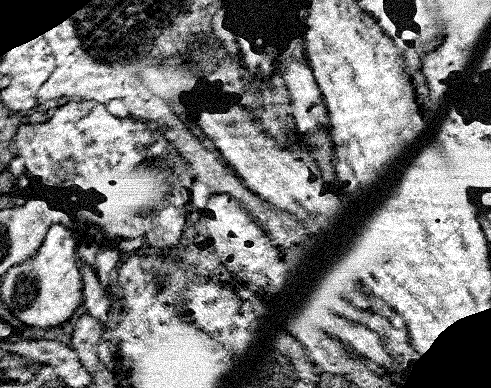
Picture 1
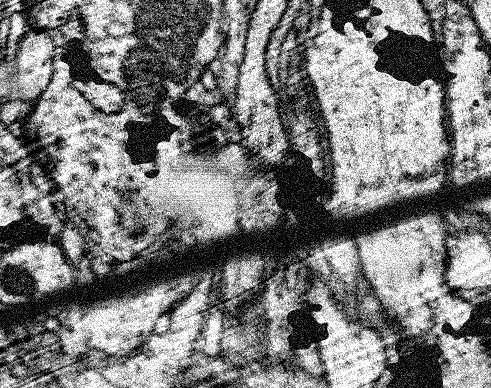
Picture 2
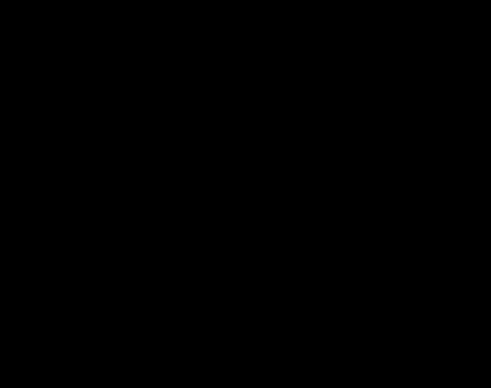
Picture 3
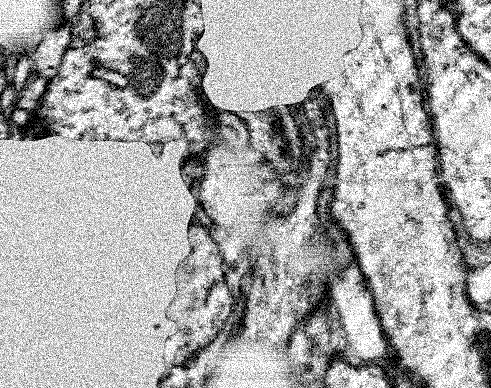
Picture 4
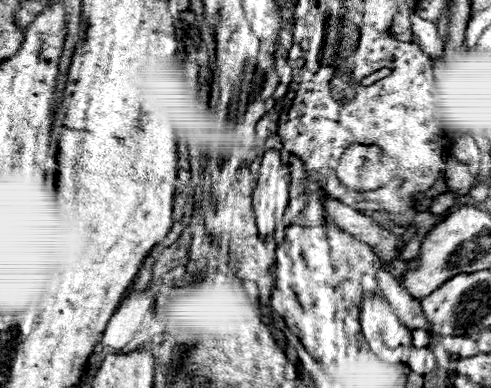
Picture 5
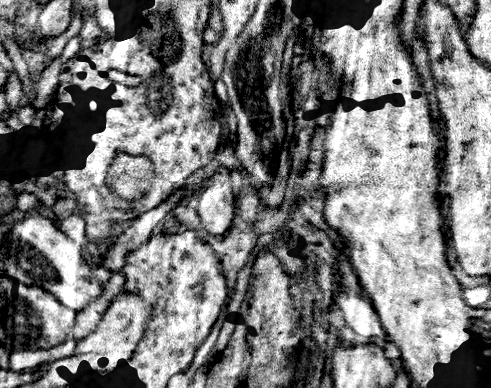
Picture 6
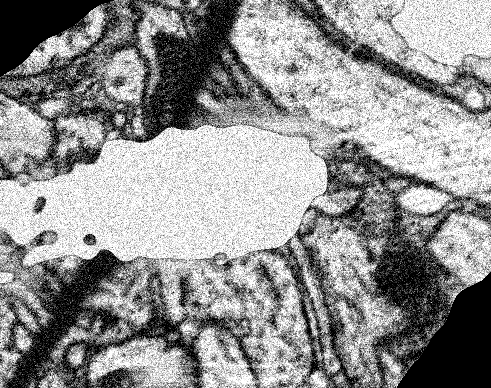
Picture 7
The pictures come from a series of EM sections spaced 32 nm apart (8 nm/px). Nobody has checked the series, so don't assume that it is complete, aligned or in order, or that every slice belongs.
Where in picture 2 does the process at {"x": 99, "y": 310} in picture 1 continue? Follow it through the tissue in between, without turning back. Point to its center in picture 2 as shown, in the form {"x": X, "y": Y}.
{"x": 72, "y": 242}

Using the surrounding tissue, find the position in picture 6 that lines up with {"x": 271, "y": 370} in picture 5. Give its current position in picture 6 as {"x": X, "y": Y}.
{"x": 241, "y": 352}

